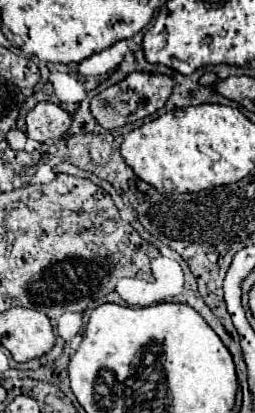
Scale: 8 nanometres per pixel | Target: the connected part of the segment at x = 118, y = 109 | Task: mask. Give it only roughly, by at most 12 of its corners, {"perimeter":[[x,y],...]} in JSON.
{"perimeter":[[133,72],[91,98],[105,130],[165,106],[169,76]]}

